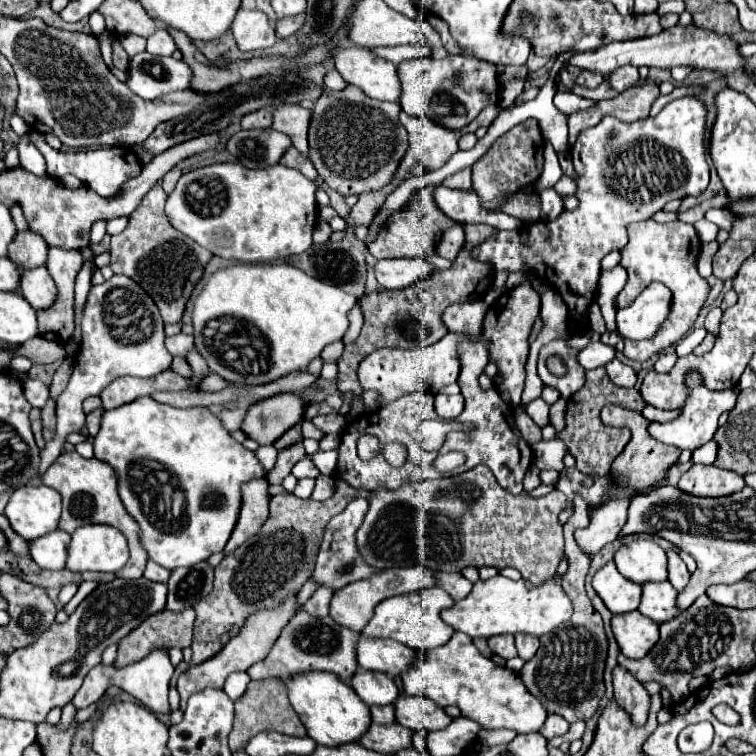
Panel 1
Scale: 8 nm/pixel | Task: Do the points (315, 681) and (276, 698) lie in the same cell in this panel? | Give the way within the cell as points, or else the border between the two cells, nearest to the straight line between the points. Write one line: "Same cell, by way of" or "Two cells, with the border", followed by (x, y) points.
Two cells, with the border (279, 678), (286, 685), (288, 700), (296, 711), (298, 718), (302, 721), (304, 728), (306, 728), (307, 735)

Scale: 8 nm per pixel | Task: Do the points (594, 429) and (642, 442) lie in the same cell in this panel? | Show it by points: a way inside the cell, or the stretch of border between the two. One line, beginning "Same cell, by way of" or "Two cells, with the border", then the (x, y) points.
Two cells, with the border (613, 463), (624, 451), (631, 435), (628, 434), (627, 430), (611, 428), (602, 422), (600, 417), (601, 410), (608, 405)

